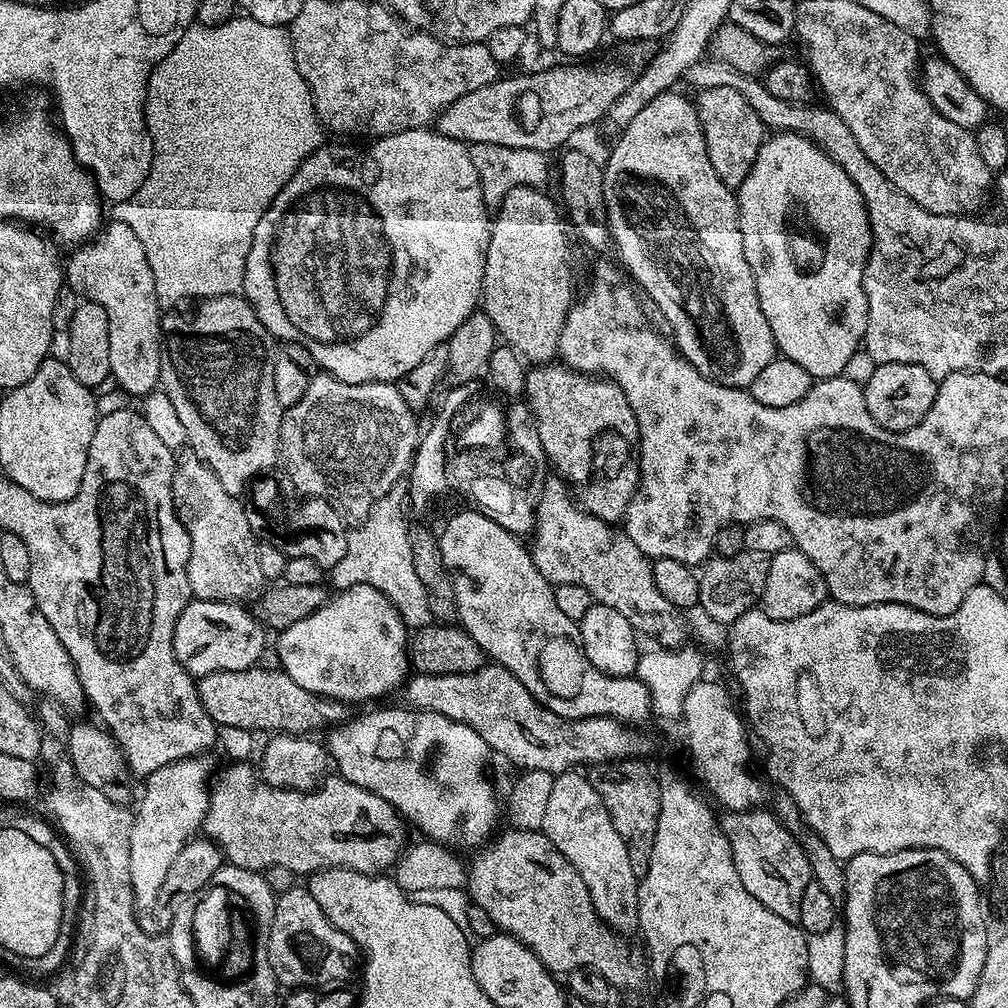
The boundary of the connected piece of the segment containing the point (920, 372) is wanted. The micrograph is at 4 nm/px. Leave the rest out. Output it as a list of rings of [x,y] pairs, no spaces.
[[[877,364],[870,380],[862,386],[862,408],[868,416],[877,424],[877,429],[884,432],[905,432],[922,418],[926,418],[926,410],[936,397],[938,381],[922,366],[913,364]]]

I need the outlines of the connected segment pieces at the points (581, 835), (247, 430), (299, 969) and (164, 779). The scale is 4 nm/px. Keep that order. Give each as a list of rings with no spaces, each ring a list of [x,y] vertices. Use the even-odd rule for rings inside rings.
[[[566,771],[557,775],[553,782],[553,790],[547,799],[544,835],[554,842],[554,846],[578,870],[578,878],[586,882],[586,890],[590,894],[590,902],[594,902],[596,917],[607,924],[613,932],[623,934],[637,927],[636,907],[638,906],[638,878],[634,874],[634,866],[630,866],[630,854],[626,854],[626,842],[622,842],[622,834],[614,830],[614,822],[594,786],[583,771]]]
[[[229,294],[226,296],[210,296],[199,301],[200,304],[193,312],[180,312],[173,320],[165,319],[162,324],[162,355],[160,358],[160,383],[159,387],[169,396],[170,402],[174,404],[175,413],[182,422],[183,429],[188,435],[187,447],[195,455],[204,461],[205,466],[214,470],[218,482],[222,482],[222,490],[237,498],[243,497],[244,487],[246,489],[264,472],[276,464],[276,456],[281,455],[280,450],[280,423],[284,417],[284,408],[280,406],[278,397],[274,392],[274,354],[276,353],[277,341],[272,333],[262,326],[258,314],[252,309],[252,305],[240,294]]]
[[[293,886],[276,896],[274,918],[268,931],[268,957],[277,985],[284,987],[285,984],[288,990],[305,986],[340,986],[358,968],[356,943],[329,922],[304,886]]]
[[[207,755],[190,756],[154,770],[143,781],[144,797],[130,820],[130,878],[132,899],[137,909],[151,909],[158,898],[158,889],[170,874],[170,865],[178,858],[178,850],[197,835],[208,812],[212,764]]]

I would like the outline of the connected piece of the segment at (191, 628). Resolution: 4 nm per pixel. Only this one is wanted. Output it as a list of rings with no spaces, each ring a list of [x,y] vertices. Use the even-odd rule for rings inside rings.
[[[193,598],[188,601],[174,626],[172,645],[178,662],[192,677],[199,678],[222,670],[245,672],[261,663],[260,655],[264,652],[266,628],[242,605],[243,603],[227,600]]]

